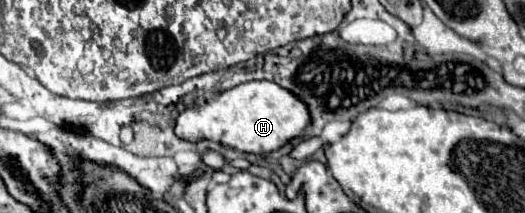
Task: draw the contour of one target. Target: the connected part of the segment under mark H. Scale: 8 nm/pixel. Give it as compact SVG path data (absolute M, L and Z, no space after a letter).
M257 80L245 82L231 90L221 92L217 98L207 100L203 106L191 106L183 110L175 120L175 134L187 142L211 140L221 146L265 156L295 136L303 136L305 126L309 124L309 112L303 102L297 102L293 94L281 90L275 82Z

